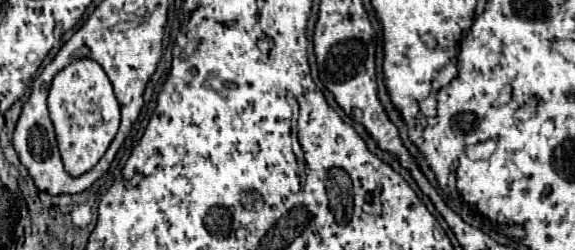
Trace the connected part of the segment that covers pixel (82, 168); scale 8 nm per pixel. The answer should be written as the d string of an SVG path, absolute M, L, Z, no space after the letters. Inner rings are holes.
M90 58L74 60L68 64L52 80L48 92L48 108L66 172L80 176L92 170L108 150L120 126L120 106L114 98L112 84L104 68Z

